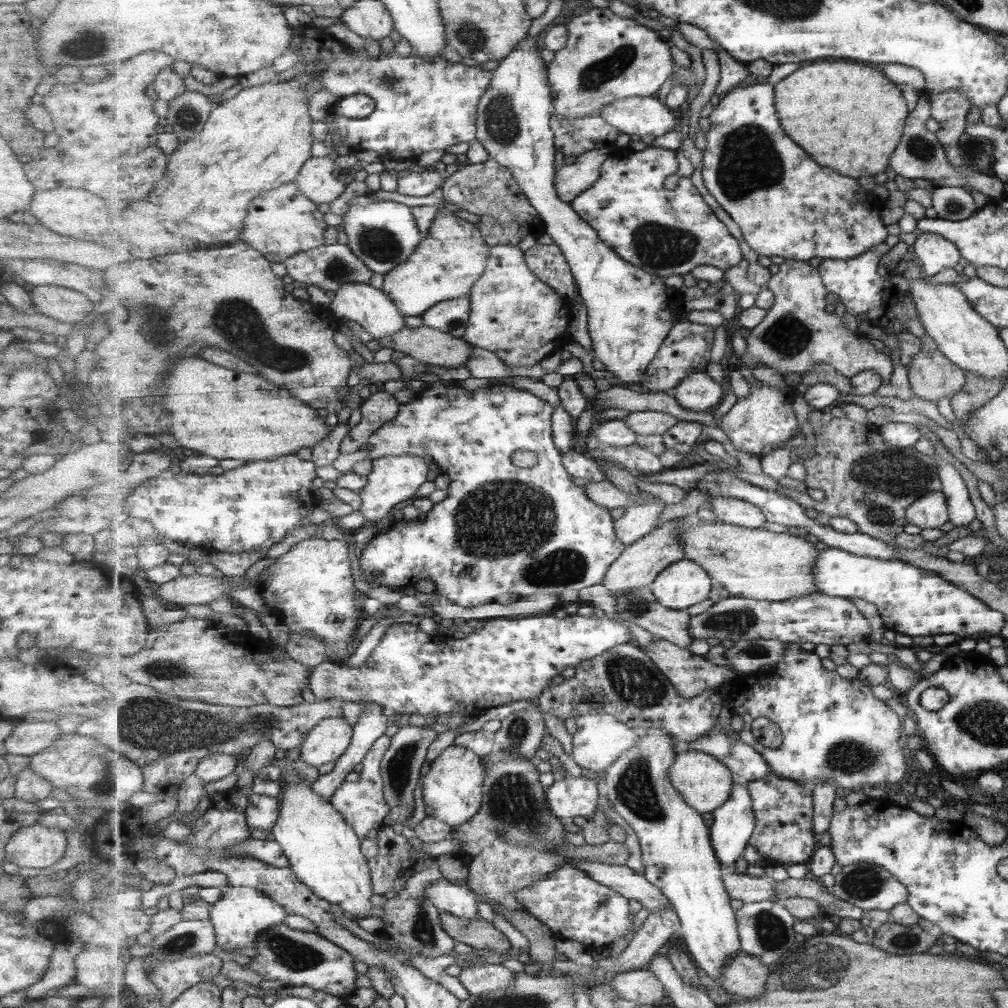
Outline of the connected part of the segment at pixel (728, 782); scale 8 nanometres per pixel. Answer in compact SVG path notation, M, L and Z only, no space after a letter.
M685 750L676 756L670 768L670 780L695 811L713 813L731 798L738 778L714 756L700 750Z

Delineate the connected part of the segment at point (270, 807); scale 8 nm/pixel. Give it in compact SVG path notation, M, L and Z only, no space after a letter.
M253 793L249 796L247 808L248 825L253 828L270 831L279 819L278 797Z

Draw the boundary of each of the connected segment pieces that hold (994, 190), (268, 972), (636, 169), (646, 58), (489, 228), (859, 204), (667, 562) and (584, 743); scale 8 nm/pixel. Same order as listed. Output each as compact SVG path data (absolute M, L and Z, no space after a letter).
M923 96L917 100L917 106L908 117L905 126L904 136L901 144L896 148L890 159L890 166L897 175L905 178L925 179L929 183L935 182L937 187L947 188L957 187L965 188L971 186L987 198L997 199L1005 195L1005 182L996 178L994 174L985 174L978 171L972 171L967 166L956 166L948 158L947 151L944 149L944 142L939 137L939 133L927 130L927 122L932 118L932 104Z
M281 923L264 930L253 946L258 950L258 955L253 957L254 960L245 968L250 968L263 976L263 980L279 980L284 986L310 986L315 991L321 990L323 993L327 992L343 999L343 1002L356 994L358 990L355 957L353 958L350 952L331 942L328 938L321 936L318 932L295 930Z
M649 145L642 151L633 151L626 156L609 157L601 167L601 178L583 194L571 201L572 207L593 228L621 258L644 268L647 272L665 278L672 274L687 274L696 266L708 264L721 270L729 270L739 266L743 252L739 248L739 240L727 230L727 226L713 214L709 204L703 200L701 192L695 188L689 176L683 176L675 190L665 188L665 180L679 172L677 150Z
M593 7L580 15L573 15L566 27L569 29L568 44L554 54L548 68L548 78L557 95L553 102L553 116L559 115L565 121L575 121L587 116L593 117L595 112L600 115L605 104L612 104L615 100L656 96L667 78L673 76L676 65L671 56L672 44L661 38L655 29L633 18L621 18L609 7Z
M491 156L489 160L479 164L459 166L457 171L446 177L441 190L446 202L480 217L477 226L484 234L484 239L493 247L519 244L527 236L536 239L547 232L545 222L529 198L520 190L512 170L499 164Z
M769 82L765 84L753 84L750 86L734 88L731 92L720 100L719 104L710 114L711 127L706 134L707 146L704 150L704 166L702 167L702 179L709 193L719 202L722 208L733 218L734 222L741 228L743 238L748 246L759 256L781 256L783 259L793 259L807 261L811 258L849 260L857 258L872 250L873 247L884 245L887 238L887 225L881 218L881 211L885 208L887 201L877 198L872 191L861 188L858 180L844 174L839 174L838 170L821 166L815 162L793 138L789 138L779 122L776 108L775 86Z
M690 516L681 517L663 524L659 528L641 538L639 542L629 545L625 553L609 570L603 586L608 590L608 594L617 598L619 594L633 592L633 588L643 588L650 586L669 566L685 559L685 550L679 542L679 522L686 520Z
M588 712L576 719L577 729L573 733L573 749L570 754L573 760L581 766L597 773L609 769L625 752L633 748L640 739L637 732L628 724L601 712Z

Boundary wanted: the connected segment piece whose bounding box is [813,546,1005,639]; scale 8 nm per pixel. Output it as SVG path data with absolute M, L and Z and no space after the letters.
M828 546L819 551L813 578L817 588L827 596L861 599L875 605L885 628L910 637L954 634L960 639L981 632L1000 636L1005 626L1005 615L989 608L979 597L945 580L939 573L898 559L883 561Z

